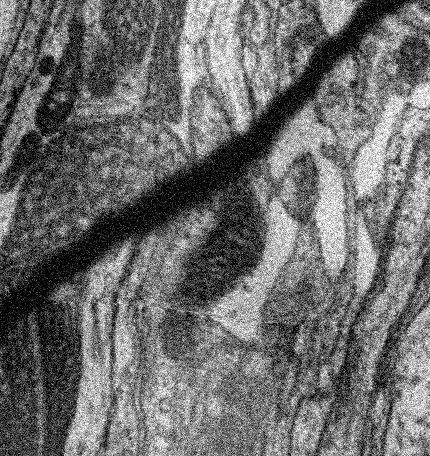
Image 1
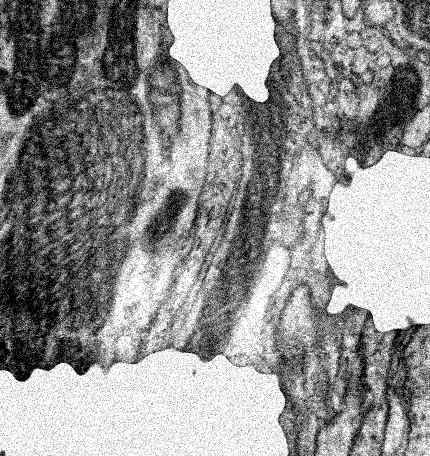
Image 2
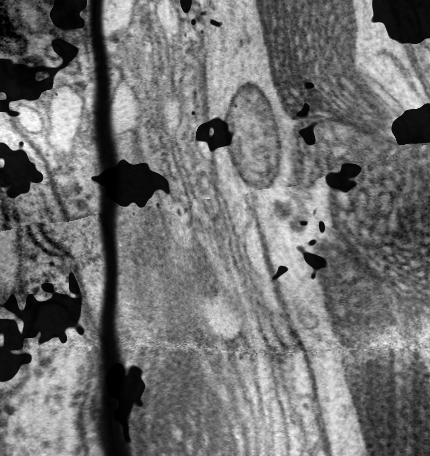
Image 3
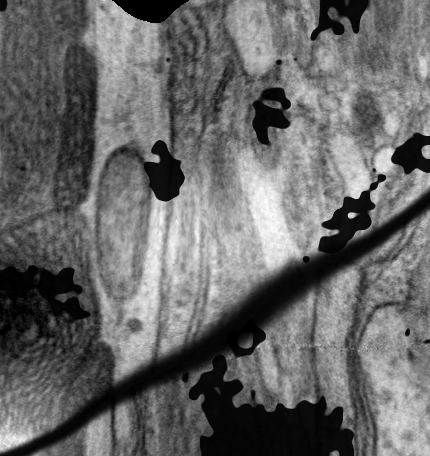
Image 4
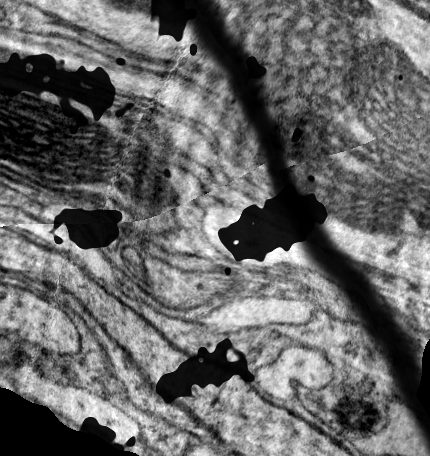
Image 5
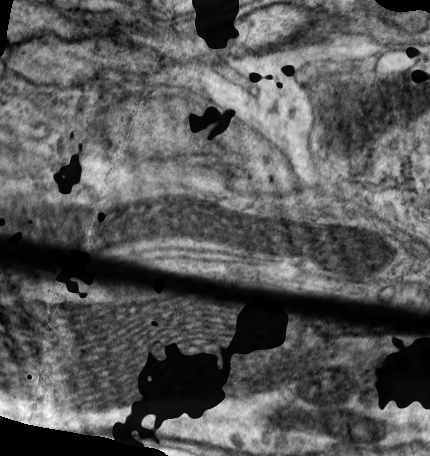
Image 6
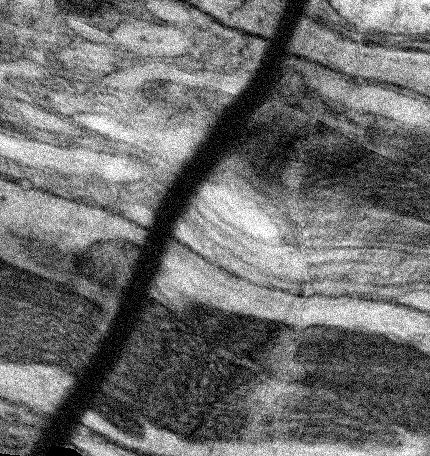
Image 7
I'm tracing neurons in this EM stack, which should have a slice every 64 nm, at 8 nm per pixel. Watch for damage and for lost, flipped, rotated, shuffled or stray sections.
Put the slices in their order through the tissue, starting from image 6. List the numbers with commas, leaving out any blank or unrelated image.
6, 2, 1, 4, 3, 7, 5

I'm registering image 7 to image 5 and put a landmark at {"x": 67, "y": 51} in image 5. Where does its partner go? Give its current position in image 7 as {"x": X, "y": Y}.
{"x": 387, "y": 273}

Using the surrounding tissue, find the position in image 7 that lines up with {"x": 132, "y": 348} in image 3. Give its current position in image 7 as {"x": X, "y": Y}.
{"x": 364, "y": 125}

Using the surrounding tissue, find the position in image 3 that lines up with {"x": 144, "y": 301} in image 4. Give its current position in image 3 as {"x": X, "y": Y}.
{"x": 233, "y": 182}

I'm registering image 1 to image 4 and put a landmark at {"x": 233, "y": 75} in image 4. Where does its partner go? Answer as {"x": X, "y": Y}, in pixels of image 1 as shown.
{"x": 312, "y": 28}

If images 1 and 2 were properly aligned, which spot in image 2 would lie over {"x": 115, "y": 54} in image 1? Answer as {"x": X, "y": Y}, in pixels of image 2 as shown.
{"x": 69, "y": 48}

